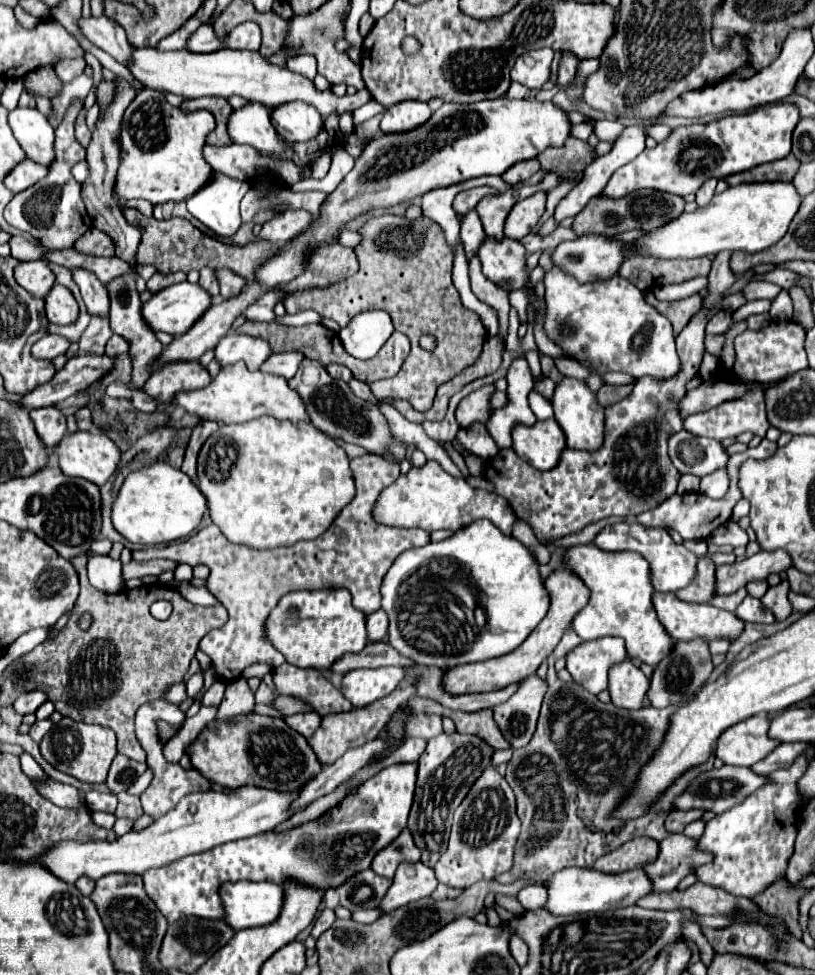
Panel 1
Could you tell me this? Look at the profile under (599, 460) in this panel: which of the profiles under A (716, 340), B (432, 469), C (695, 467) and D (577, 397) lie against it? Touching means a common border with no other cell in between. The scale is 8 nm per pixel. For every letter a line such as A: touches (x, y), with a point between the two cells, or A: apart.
A: touches (703, 343)
B: touches (508, 502)
C: touches (667, 452)
D: touches (602, 438)

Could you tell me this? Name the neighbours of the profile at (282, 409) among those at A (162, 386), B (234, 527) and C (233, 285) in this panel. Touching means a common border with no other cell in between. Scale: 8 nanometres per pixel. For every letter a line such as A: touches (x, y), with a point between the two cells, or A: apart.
A: touches (191, 390)
B: touches (263, 415)
C: apart

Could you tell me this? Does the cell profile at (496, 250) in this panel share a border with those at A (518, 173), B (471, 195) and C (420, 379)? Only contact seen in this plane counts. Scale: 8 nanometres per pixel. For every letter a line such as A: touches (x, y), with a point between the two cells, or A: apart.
A: apart
B: apart
C: apart

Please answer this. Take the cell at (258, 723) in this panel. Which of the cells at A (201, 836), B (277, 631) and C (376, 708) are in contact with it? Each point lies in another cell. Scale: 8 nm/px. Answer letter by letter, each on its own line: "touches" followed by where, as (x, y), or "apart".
A: touches (264, 788)
B: apart
C: touches (314, 752)

